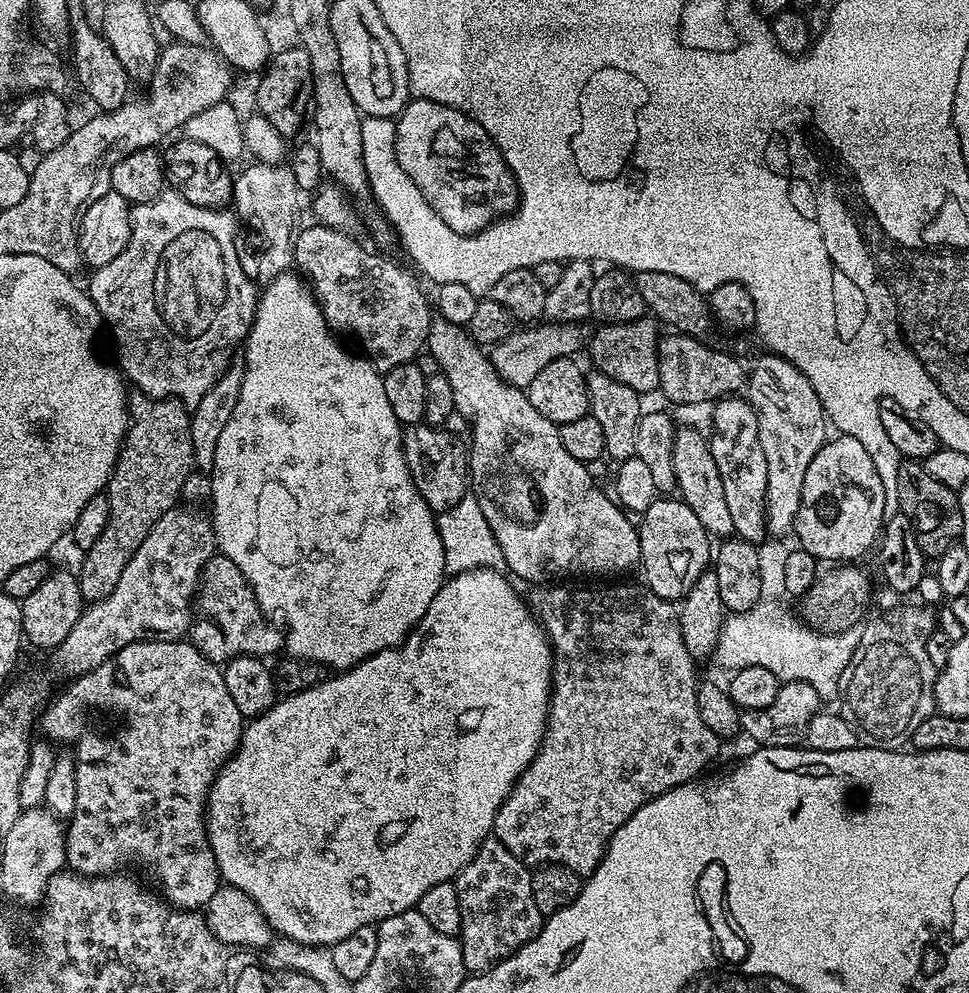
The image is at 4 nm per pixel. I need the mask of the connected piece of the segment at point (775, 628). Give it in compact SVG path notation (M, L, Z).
M761 602L756 605L755 608L750 612L737 612L735 614L729 615L725 619L723 627L720 629L720 636L716 639L716 651L714 653L714 660L717 660L724 668L730 668L729 670L737 670L739 668L744 668L748 666L758 666L765 667L766 670L770 670L780 678L781 681L787 682L789 680L797 680L798 682L806 682L810 686L814 686L814 690L821 696L821 698L828 698L828 696L835 697L840 690L840 679L842 674L846 670L846 666L850 662L850 658L854 654L854 650L858 646L860 641L860 628L854 626L854 628L848 628L845 632L811 632L810 629L804 628L800 629L800 624L796 620L792 620L791 616L783 612L776 604L767 604L767 602Z

